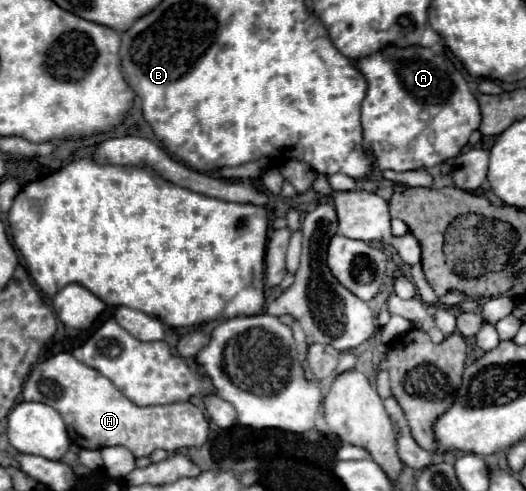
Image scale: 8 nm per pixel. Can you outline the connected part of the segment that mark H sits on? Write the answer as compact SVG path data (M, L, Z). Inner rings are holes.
M62 352L44 362L38 362L22 390L26 402L42 402L60 412L70 440L80 448L124 446L136 458L150 456L162 448L176 452L180 448L200 448L208 442L210 422L204 412L192 402L166 406L134 406L106 376L78 362L72 354Z

